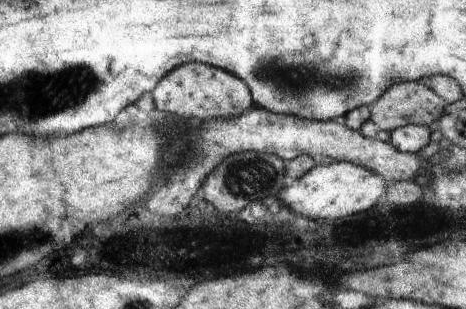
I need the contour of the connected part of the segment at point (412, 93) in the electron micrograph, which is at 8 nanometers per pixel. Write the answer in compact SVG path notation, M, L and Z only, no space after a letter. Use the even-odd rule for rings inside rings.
M399 82L391 89L385 91L380 99L373 103L372 118L370 119L377 125L377 129L383 131L393 131L407 124L431 125L433 121L441 119L441 115L448 107L448 101L441 99L432 88L419 83Z

